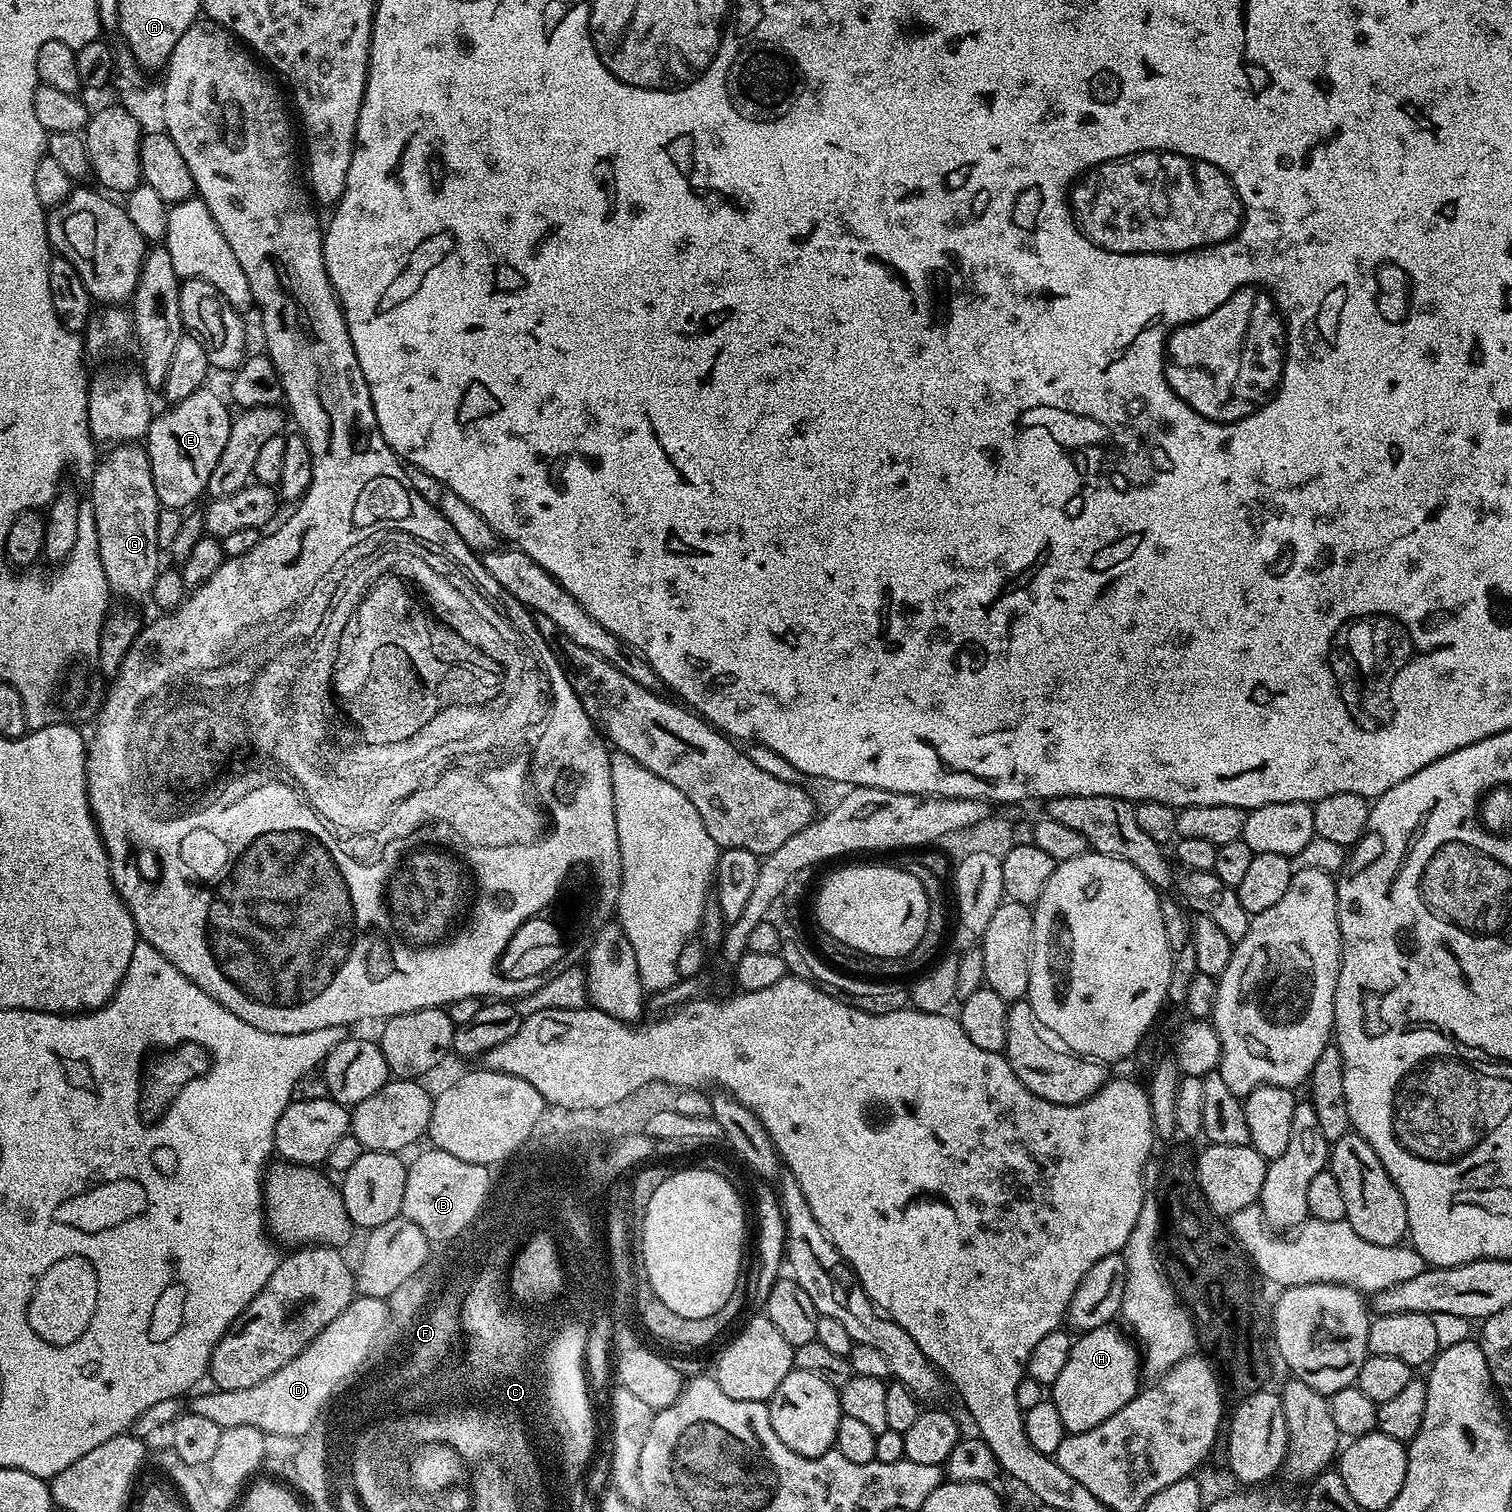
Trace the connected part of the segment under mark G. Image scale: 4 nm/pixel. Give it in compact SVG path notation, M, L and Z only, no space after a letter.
M139 443L117 444L106 452L105 456L103 453L99 457L90 477L90 515L96 519L102 570L106 570L108 587L115 595L117 592L128 600L140 600L143 596L145 599L151 597L162 570L162 549L158 542L158 520L162 505L154 490L154 474L150 470L148 453Z

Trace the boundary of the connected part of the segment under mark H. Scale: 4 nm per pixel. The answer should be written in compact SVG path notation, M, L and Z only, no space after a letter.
M1112 1324L1081 1332L1073 1339L1070 1358L1050 1386L1050 1399L1062 1417L1065 1433L1092 1430L1137 1396L1142 1384L1142 1356L1129 1340Z

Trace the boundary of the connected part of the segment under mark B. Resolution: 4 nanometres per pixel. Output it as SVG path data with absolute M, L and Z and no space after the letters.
M435 1150L408 1166L406 1194L402 1194L402 1215L414 1222L428 1240L450 1236L471 1220L476 1209L486 1202L489 1190L482 1164L462 1162L462 1158L454 1158L454 1154Z

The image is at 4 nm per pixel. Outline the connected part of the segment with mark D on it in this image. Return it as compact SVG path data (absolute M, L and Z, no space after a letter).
M357 1295L304 1347L282 1370L270 1374L258 1386L246 1390L211 1390L191 1397L190 1411L218 1422L221 1430L234 1426L254 1426L259 1432L272 1436L301 1438L321 1419L318 1412L321 1400L333 1385L338 1385L353 1371L365 1367L374 1345L374 1322L385 1320L387 1306L378 1296Z

